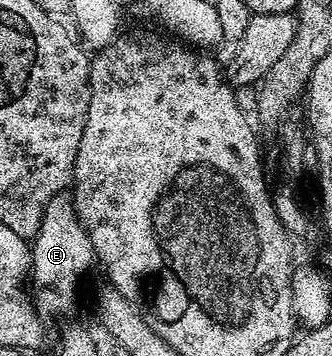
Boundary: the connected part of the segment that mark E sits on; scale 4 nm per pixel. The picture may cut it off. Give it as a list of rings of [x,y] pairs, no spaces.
[[[71,193],[56,194],[42,212],[36,237],[31,239],[32,269],[30,282],[40,291],[35,291],[36,309],[41,315],[68,314],[76,302],[76,285],[88,265],[93,265],[94,255],[88,233],[84,231],[80,217],[76,214],[76,203]]]

